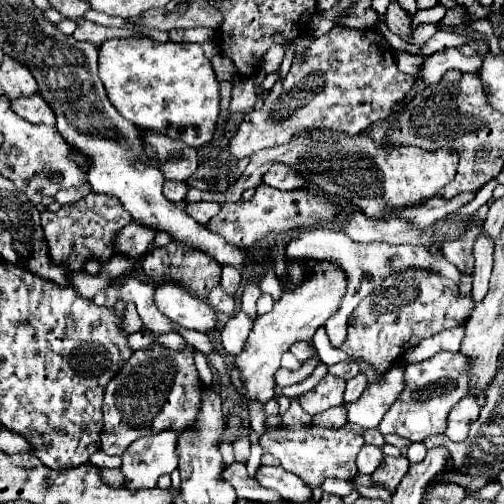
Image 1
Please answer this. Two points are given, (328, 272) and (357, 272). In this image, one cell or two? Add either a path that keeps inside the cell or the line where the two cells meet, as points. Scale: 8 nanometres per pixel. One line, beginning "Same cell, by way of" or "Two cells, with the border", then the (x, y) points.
Two cells, with the border (312, 262), (314, 260), (332, 261), (345, 270), (348, 277), (347, 294), (341, 303), (341, 307), (339, 307), (340, 311), (337, 312)

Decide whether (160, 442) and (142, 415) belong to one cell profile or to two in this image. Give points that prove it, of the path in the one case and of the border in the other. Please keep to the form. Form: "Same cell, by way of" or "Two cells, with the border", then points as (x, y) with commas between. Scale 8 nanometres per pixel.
Two cells, with the border (120, 456), (123, 456), (123, 453), (126, 452), (127, 447), (131, 443), (140, 438), (155, 435), (159, 431), (172, 429), (180, 434)

